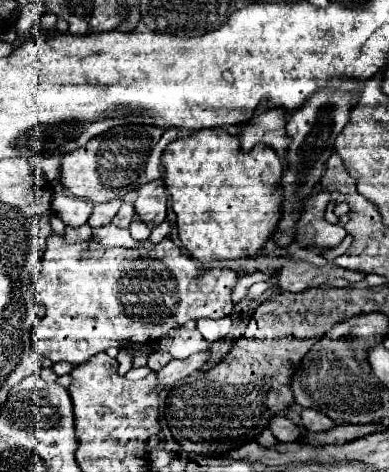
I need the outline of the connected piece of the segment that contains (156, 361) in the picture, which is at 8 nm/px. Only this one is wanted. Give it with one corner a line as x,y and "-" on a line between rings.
154,351
154,353
148,355
148,367
152,371
158,371
158,367
166,365
168,361
170,361
170,355
168,353
162,353
162,351

